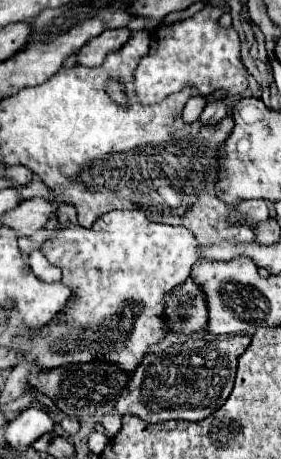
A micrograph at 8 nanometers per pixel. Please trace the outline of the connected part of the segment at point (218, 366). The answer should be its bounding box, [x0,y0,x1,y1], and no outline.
[115,334,251,422]

